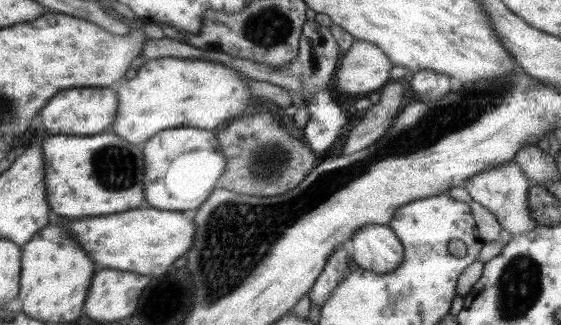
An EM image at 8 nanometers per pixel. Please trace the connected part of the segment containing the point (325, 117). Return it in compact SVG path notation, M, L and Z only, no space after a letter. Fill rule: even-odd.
M327 87L308 96L307 108L310 114L302 129L302 139L308 143L316 157L325 158L346 125L346 115L332 99Z

